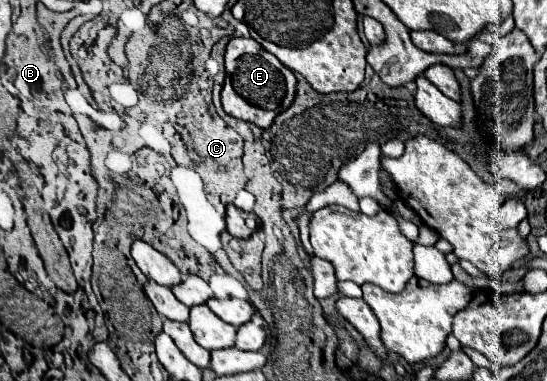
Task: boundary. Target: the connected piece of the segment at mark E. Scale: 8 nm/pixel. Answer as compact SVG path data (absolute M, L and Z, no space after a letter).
M231 38L225 50L225 82L221 90L223 110L237 118L267 130L275 116L287 110L297 96L297 78L273 54L269 54L253 38Z

